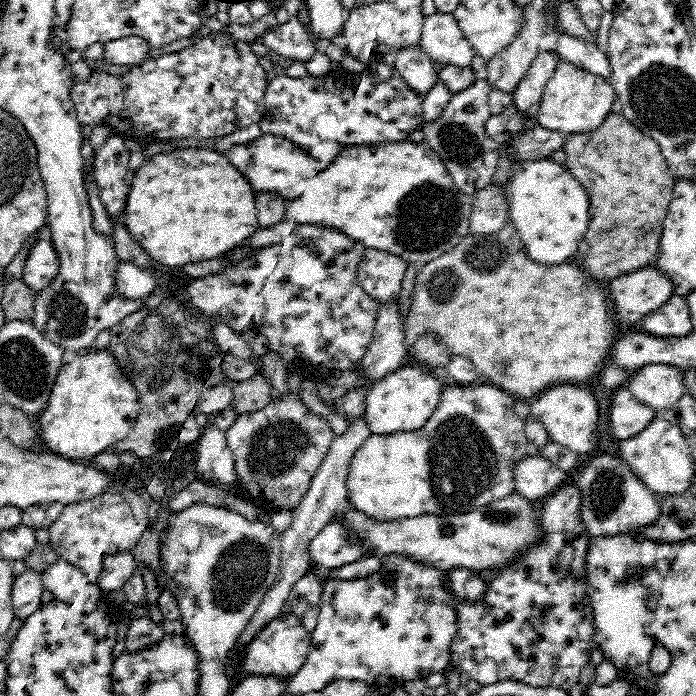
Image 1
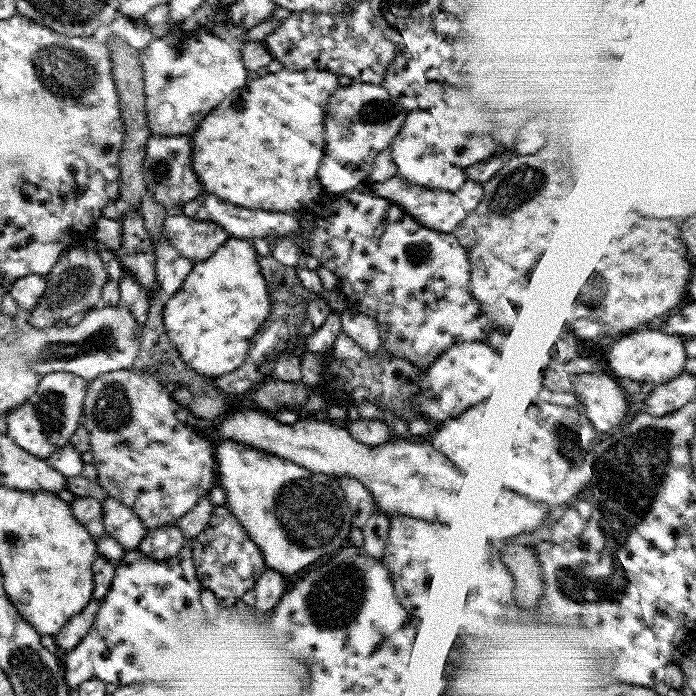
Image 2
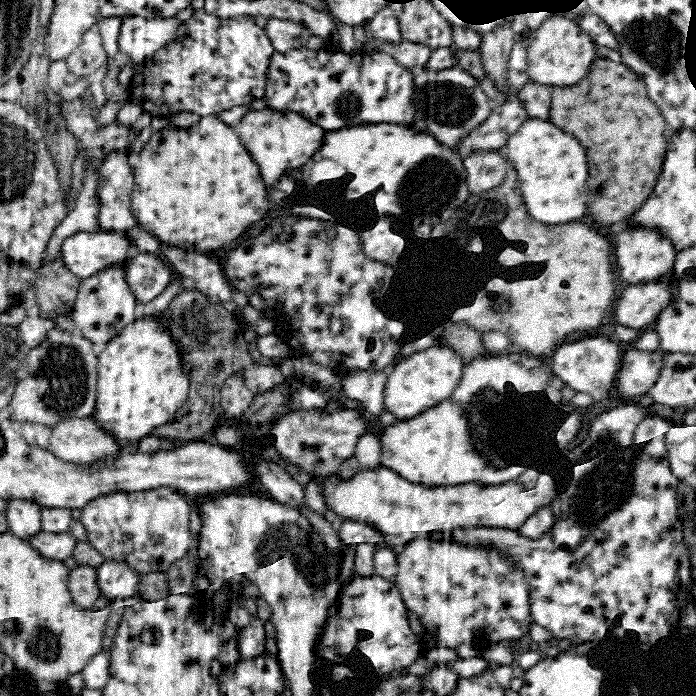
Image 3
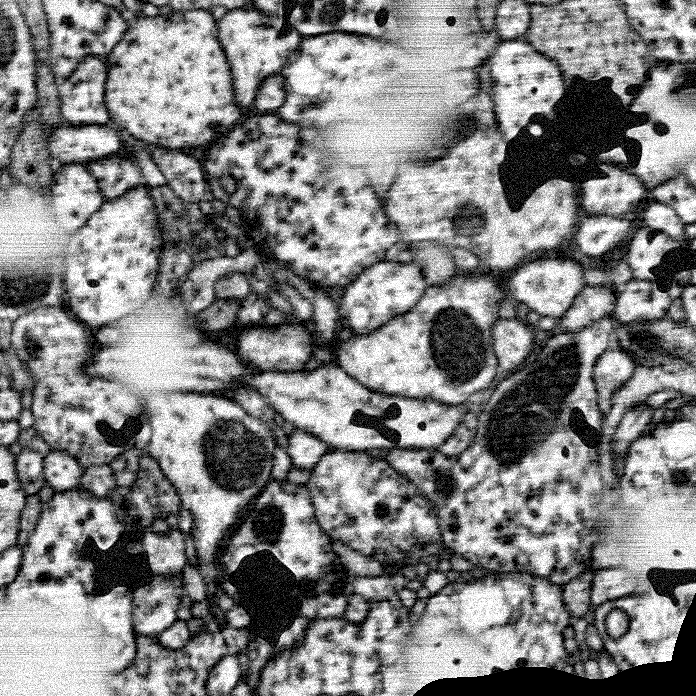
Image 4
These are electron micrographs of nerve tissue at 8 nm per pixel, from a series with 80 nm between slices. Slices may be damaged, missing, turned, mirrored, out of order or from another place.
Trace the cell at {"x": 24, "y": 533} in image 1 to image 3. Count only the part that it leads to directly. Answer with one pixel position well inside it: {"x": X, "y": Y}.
{"x": 56, "y": 547}

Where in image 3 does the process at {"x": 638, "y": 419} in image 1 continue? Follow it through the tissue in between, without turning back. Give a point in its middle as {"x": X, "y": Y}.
{"x": 640, "y": 371}

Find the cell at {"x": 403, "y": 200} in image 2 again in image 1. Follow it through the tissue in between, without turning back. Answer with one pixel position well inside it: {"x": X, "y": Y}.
{"x": 381, "y": 274}

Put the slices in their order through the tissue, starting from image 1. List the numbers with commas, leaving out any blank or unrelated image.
1, 3, 4, 2

